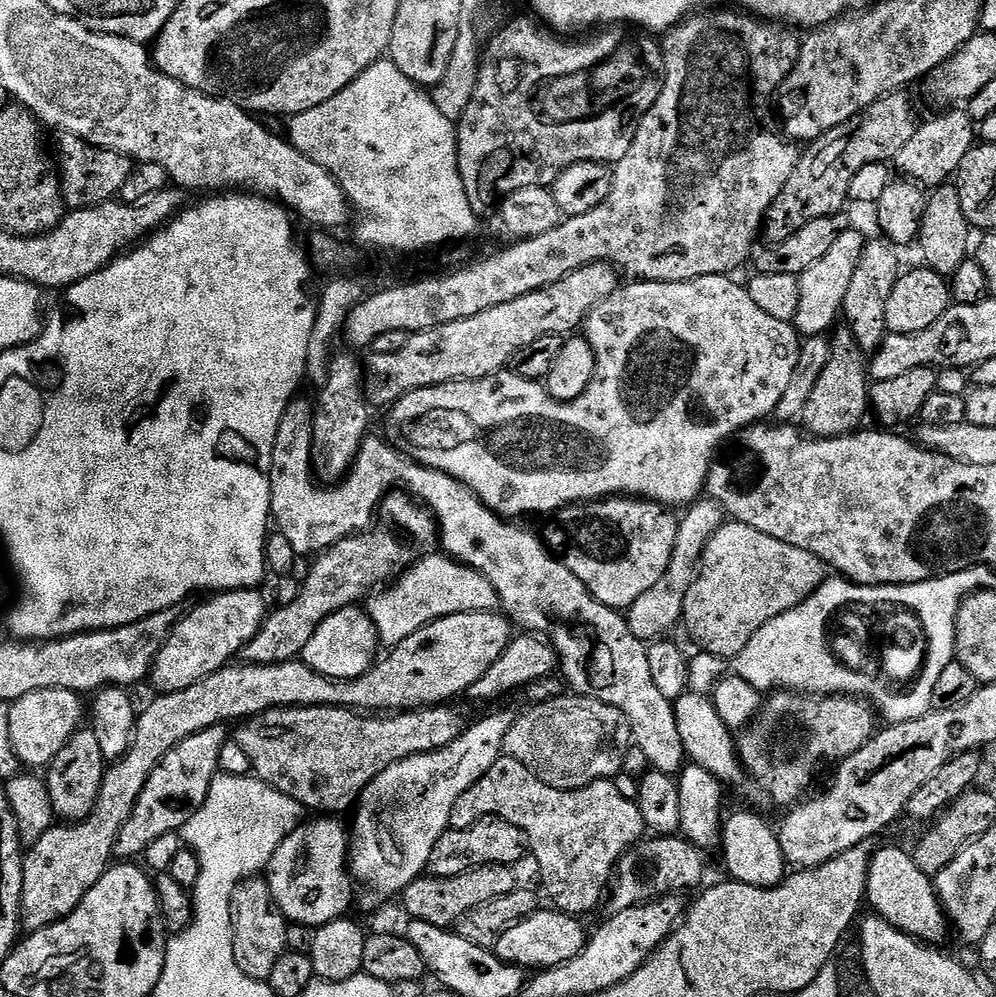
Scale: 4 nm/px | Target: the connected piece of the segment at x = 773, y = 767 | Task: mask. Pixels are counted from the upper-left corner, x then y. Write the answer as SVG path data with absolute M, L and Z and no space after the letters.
M776 690L763 701L756 719L735 737L736 750L757 790L787 809L805 795L823 764L846 759L872 739L878 728L876 720L872 705L859 696L813 696Z

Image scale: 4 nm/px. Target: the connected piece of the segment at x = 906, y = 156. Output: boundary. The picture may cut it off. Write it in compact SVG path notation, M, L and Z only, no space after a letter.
M944 110L933 120L928 120L919 125L914 134L914 138L910 138L910 142L906 142L906 146L902 146L902 150L898 150L894 161L895 167L901 168L903 175L907 179L916 181L917 184L928 190L935 190L942 184L949 183L959 173L962 166L962 158L966 158L966 154L970 154L970 150L977 143L978 128L964 110Z

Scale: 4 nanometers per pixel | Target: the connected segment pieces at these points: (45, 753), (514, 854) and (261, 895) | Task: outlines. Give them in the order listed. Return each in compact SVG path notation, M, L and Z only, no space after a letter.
M51 688L50 690L34 690L22 698L11 701L8 710L8 733L21 765L27 766L32 770L40 770L51 764L53 758L58 754L58 750L62 750L66 746L66 742L70 742L73 734L80 731L85 723L86 704L85 701L83 704L80 700L83 699L70 690Z
M490 815L485 820L474 822L474 826L449 828L444 832L442 838L434 842L434 850L430 850L427 871L433 876L454 878L487 864L514 865L529 852L528 835L521 828L514 826L514 822L506 822L501 816Z
M253 878L241 882L236 888L232 933L234 958L242 974L255 980L268 981L270 972L278 963L278 958L282 958L282 954L288 948L288 926L289 921L280 913L276 900L268 889L267 879Z

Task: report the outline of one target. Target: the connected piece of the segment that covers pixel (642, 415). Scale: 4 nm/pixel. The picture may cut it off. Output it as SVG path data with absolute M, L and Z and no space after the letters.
M731 275L703 276L697 280L684 280L680 284L661 284L658 280L642 280L628 282L628 285L617 287L610 298L598 302L585 316L582 325L583 335L592 343L596 351L596 369L590 386L573 400L555 400L548 393L543 383L527 380L517 376L511 370L495 372L493 376L483 376L477 380L455 380L449 384L430 386L422 390L407 392L402 399L387 409L388 432L386 436L401 452L411 456L417 464L425 464L427 468L437 468L460 480L493 512L505 518L520 518L527 512L552 512L567 508L570 504L602 500L613 494L627 494L646 500L654 500L657 504L677 506L691 505L701 499L708 482L708 471L717 459L716 451L723 440L731 441L743 428L752 424L767 421L775 413L778 402L782 402L782 393L790 382L790 374L794 374L794 366L798 366L798 354L802 337L796 330L795 323L779 320L750 298L747 287L743 283L735 284Z

